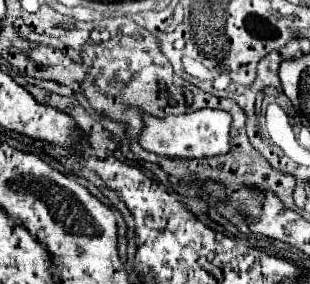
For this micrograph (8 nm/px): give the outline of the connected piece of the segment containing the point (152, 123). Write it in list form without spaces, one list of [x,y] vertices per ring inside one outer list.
[[[200,109],[186,115],[168,115],[164,119],[154,119],[152,115],[142,115],[146,127],[140,135],[140,145],[146,151],[166,155],[166,157],[182,157],[182,159],[202,159],[226,153],[226,145],[230,145],[230,113],[222,109]]]

